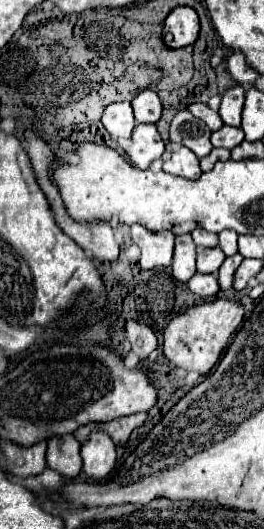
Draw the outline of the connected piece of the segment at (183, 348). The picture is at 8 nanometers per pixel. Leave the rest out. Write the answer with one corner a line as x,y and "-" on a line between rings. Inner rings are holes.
217,298
205,304
187,308
187,312
175,316
175,320
169,320
163,332
163,338
165,338
163,352
169,364
183,368
183,370
197,370
201,376
207,376
211,368
217,364
221,350
235,336
237,328
243,322
243,316
245,316
245,310
239,300

